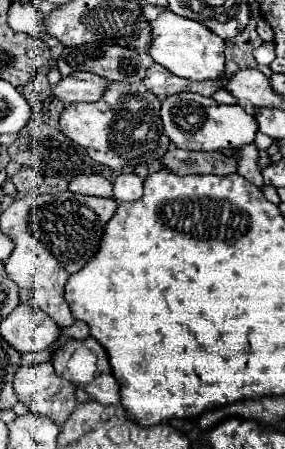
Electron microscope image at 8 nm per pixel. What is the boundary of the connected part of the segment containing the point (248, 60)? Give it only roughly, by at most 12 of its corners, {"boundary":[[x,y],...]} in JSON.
{"boundary":[[255,16],[239,38],[225,42],[225,72],[257,68],[253,50],[263,44]]}

